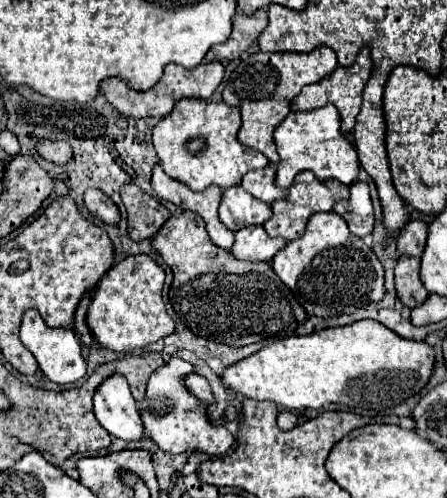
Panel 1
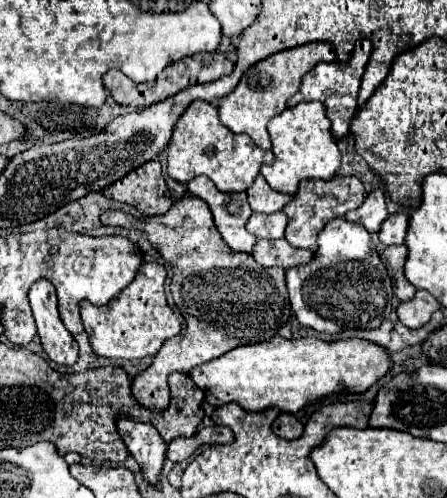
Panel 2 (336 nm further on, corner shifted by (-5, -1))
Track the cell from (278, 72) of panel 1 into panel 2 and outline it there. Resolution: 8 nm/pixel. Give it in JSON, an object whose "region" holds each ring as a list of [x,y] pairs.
{"region":[[[310,42],[304,46],[282,50],[278,54],[272,54],[256,62],[244,72],[238,86],[230,94],[218,100],[220,122],[226,128],[230,128],[234,134],[248,134],[256,142],[256,146],[260,146],[262,150],[270,150],[272,144],[266,130],[268,120],[286,108],[288,98],[292,98],[298,92],[300,80],[304,74],[308,74],[318,62],[334,62],[334,60],[336,60],[336,54],[330,44]]]}

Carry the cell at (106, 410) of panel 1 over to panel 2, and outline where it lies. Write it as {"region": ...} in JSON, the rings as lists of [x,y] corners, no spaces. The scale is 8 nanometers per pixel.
{"region":[[[120,414],[116,418],[116,426],[128,452],[142,466],[148,482],[156,482],[156,476],[166,460],[166,442],[158,436],[158,430],[148,422],[144,424],[130,418],[128,414]]]}

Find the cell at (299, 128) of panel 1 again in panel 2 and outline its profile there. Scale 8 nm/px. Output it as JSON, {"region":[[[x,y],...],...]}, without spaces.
{"region":[[[302,102],[302,104],[296,104],[292,108],[286,108],[282,114],[274,116],[268,122],[268,132],[270,132],[270,138],[272,138],[272,152],[274,152],[276,160],[274,160],[274,164],[262,168],[260,174],[266,178],[270,188],[274,188],[278,192],[294,194],[298,190],[300,180],[306,180],[306,178],[330,180],[330,178],[336,176],[336,172],[340,168],[340,150],[338,150],[336,140],[334,140],[334,136],[330,132],[330,120],[326,118],[326,110],[322,108],[322,104],[318,104],[318,102]]]}

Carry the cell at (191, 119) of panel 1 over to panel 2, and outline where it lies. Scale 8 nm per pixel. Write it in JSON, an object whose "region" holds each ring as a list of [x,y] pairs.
{"region":[[[196,100],[178,118],[170,144],[168,144],[168,174],[170,178],[186,184],[198,174],[208,176],[220,192],[242,192],[260,174],[262,164],[270,162],[270,154],[256,148],[246,134],[230,132],[218,118],[216,106]]]}

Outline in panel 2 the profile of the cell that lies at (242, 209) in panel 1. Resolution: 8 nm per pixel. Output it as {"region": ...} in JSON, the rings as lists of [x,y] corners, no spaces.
{"region":[[[276,212],[276,214],[252,214],[250,220],[246,222],[246,230],[254,234],[256,238],[284,238],[286,230],[286,214]]]}

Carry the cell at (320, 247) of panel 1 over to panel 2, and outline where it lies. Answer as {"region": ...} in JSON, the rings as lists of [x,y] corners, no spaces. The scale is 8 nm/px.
{"region":[[[334,218],[318,236],[318,250],[310,264],[286,270],[290,308],[298,322],[324,334],[342,330],[370,330],[388,318],[392,310],[392,280],[372,246],[362,224]]]}

